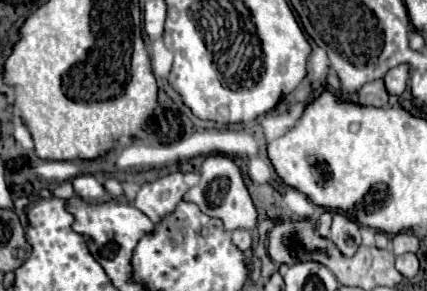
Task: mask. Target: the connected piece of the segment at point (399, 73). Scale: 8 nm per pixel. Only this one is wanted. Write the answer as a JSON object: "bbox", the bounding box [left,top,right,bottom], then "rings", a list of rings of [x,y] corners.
{"bbox":[384,65,408,95],"rings":[[[398,65],[384,75],[384,87],[388,95],[402,95],[408,81],[408,65]]]}

